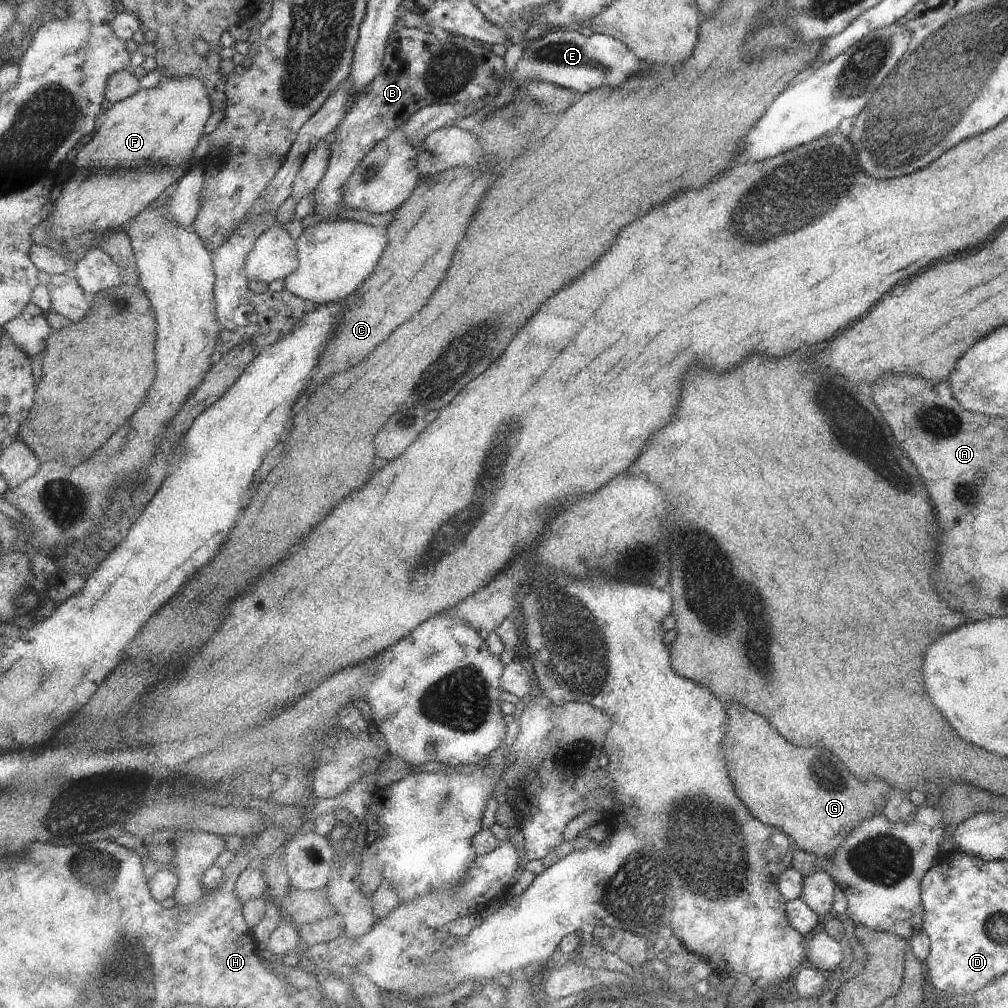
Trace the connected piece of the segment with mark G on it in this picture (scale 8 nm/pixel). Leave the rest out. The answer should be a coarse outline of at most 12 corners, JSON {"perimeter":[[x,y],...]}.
{"perimeter":[[728,714],[734,790],[797,848],[832,857],[890,786]]}

